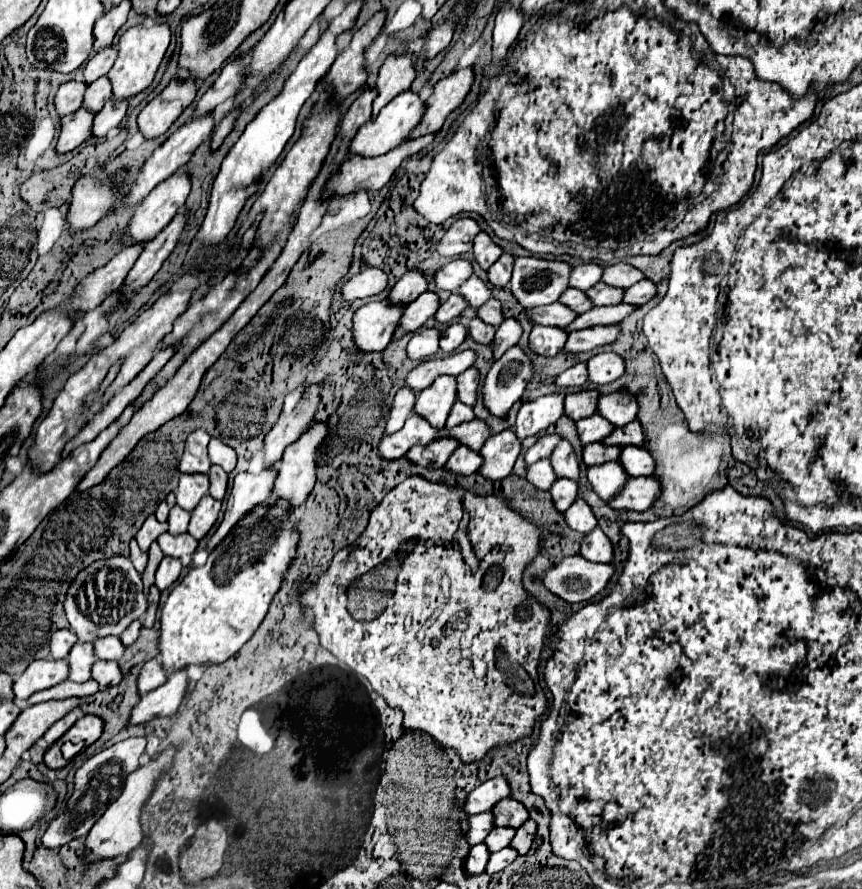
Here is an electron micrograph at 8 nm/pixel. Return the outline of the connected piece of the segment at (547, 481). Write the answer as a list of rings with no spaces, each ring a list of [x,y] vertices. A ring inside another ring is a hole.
[[[543,458],[541,462],[535,462],[533,466],[527,468],[527,476],[525,478],[531,484],[535,484],[535,488],[549,490],[549,486],[553,486],[553,482],[557,480],[557,474],[553,474],[553,466],[549,466],[549,460]]]

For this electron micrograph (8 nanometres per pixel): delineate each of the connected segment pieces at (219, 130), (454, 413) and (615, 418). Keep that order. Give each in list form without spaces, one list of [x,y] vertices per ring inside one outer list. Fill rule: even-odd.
[[[235,106],[217,126],[215,126],[215,132],[213,132],[213,148],[217,148],[217,146],[221,146],[221,142],[223,142],[223,138],[225,138],[225,134],[229,134],[231,132],[231,128],[233,128],[233,118],[237,118],[237,112],[239,112],[239,106]]]
[[[455,402],[455,404],[453,404],[453,410],[449,412],[449,418],[447,418],[445,428],[447,428],[447,430],[451,430],[453,426],[459,426],[459,424],[469,422],[469,420],[473,420],[473,418],[475,418],[473,408],[465,406],[463,402]]]
[[[613,392],[613,394],[599,396],[597,412],[601,416],[605,416],[611,424],[625,426],[625,424],[637,420],[639,404],[629,392]]]

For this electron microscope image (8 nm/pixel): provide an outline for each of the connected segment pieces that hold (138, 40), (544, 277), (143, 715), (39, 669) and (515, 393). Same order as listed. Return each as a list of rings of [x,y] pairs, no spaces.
[[[159,22],[155,26],[133,26],[119,38],[119,44],[117,44],[119,56],[113,64],[113,68],[109,70],[109,80],[113,84],[113,98],[115,100],[135,96],[153,82],[153,78],[163,62],[163,56],[167,52],[169,42],[171,42],[169,22]]]
[[[537,256],[517,258],[511,290],[525,308],[553,304],[569,288],[569,274],[569,262],[545,260]]]
[[[177,670],[169,674],[169,680],[163,686],[145,694],[141,702],[133,708],[131,724],[141,724],[157,716],[173,716],[187,694],[187,684],[189,678],[185,670]]]
[[[33,660],[29,668],[13,684],[17,700],[27,700],[39,690],[47,690],[63,682],[69,674],[69,664],[65,660]]]
[[[509,348],[495,364],[491,366],[485,386],[483,400],[485,408],[495,416],[505,416],[509,408],[523,396],[527,384],[533,378],[531,356],[521,348]]]

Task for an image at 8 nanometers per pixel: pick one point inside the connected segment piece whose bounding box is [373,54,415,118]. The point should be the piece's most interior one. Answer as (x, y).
(396, 75)

